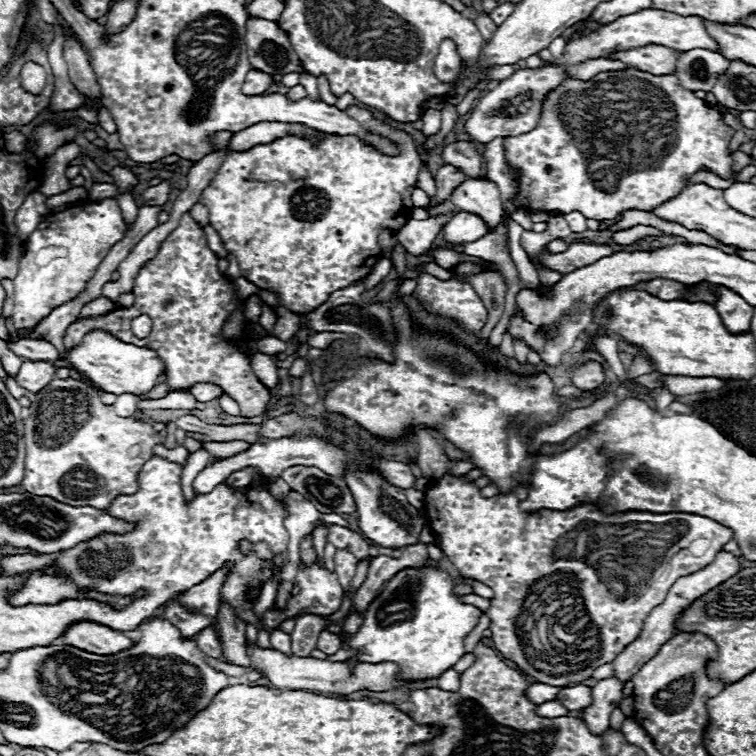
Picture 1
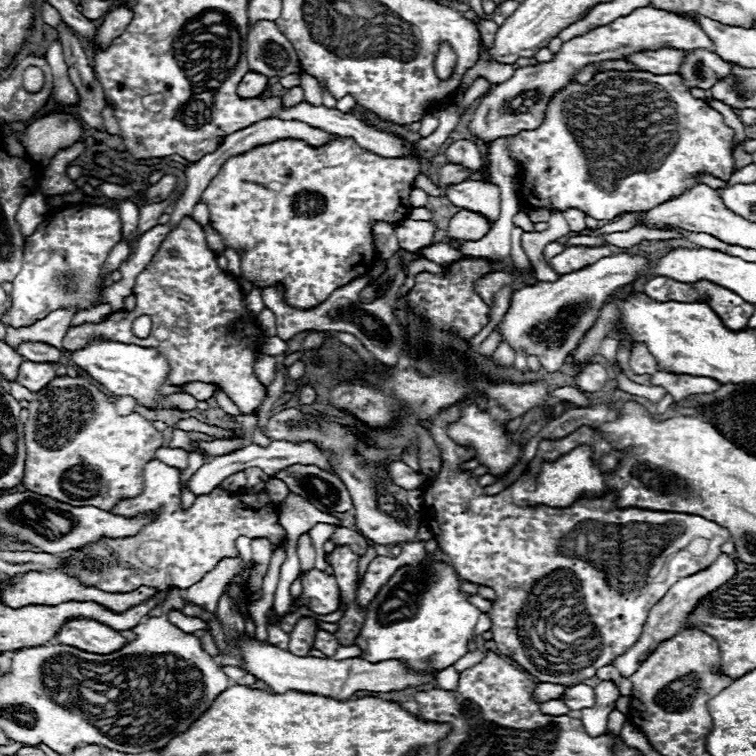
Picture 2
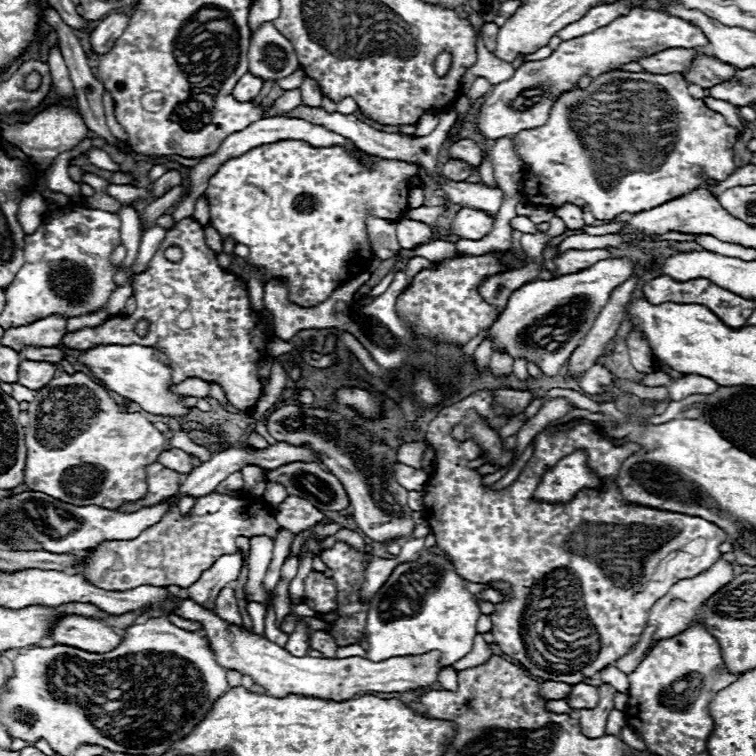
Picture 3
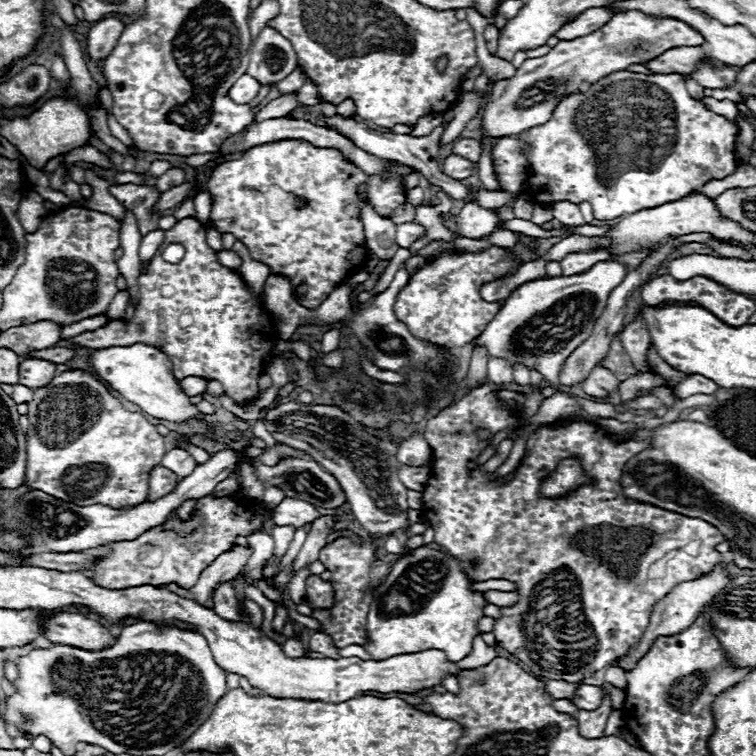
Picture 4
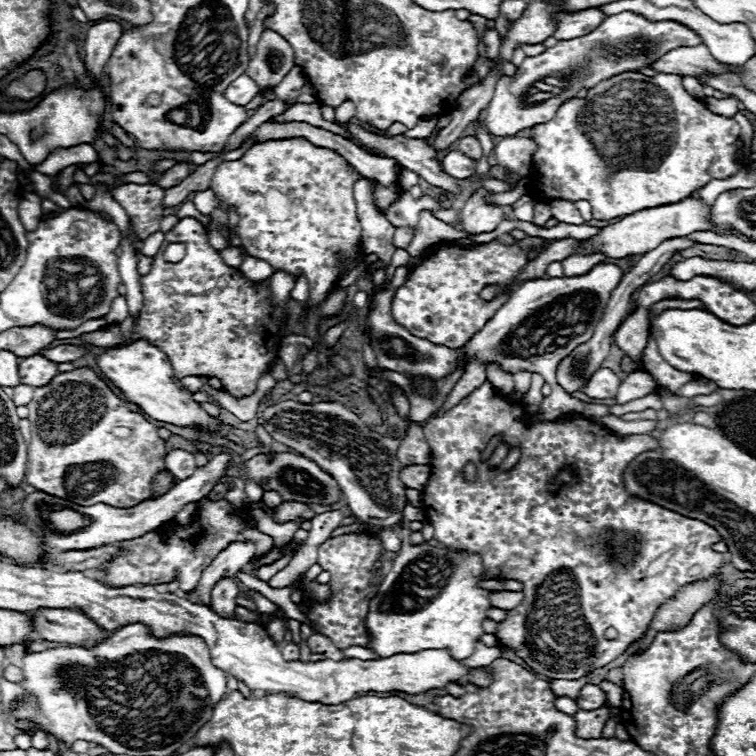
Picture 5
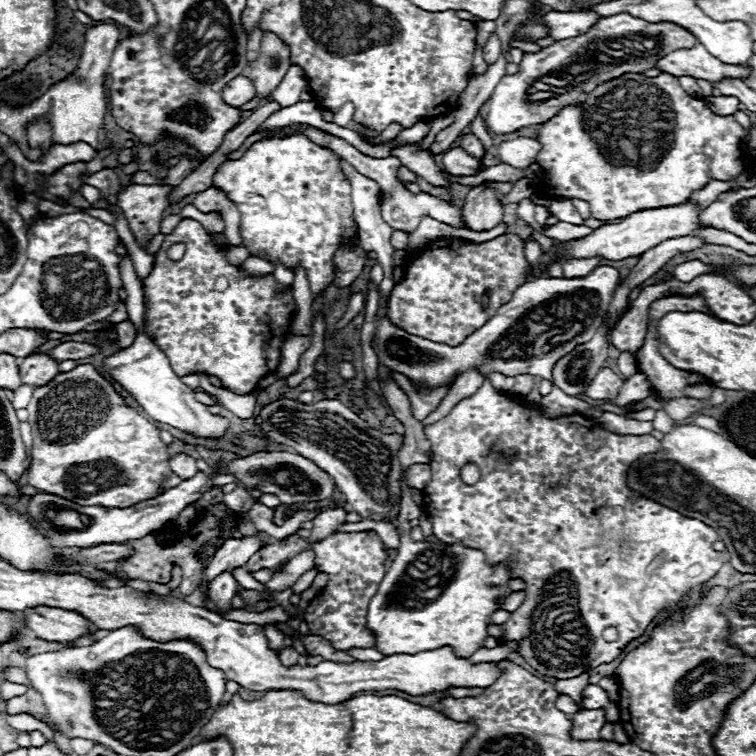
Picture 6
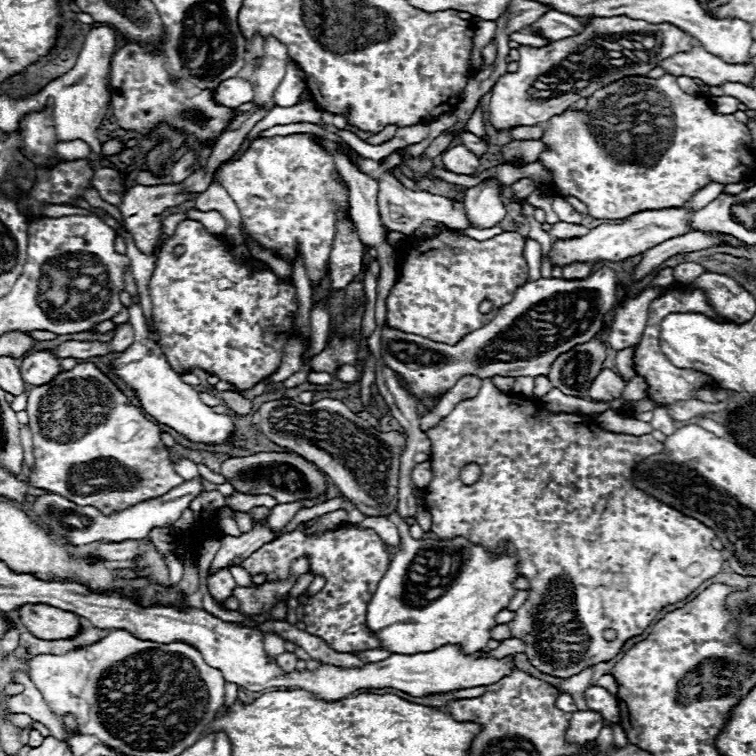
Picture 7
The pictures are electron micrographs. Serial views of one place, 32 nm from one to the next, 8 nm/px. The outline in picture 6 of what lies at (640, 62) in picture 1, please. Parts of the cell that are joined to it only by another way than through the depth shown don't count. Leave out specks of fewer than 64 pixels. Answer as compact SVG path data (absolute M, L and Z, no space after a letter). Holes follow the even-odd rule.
M696 44L694 48L688 48L688 50L674 50L666 54L664 58L660 58L660 62L656 62L656 68L666 74L692 76L708 82L720 80L724 76L744 80L750 74L746 66L732 66L732 64L720 62L702 44Z

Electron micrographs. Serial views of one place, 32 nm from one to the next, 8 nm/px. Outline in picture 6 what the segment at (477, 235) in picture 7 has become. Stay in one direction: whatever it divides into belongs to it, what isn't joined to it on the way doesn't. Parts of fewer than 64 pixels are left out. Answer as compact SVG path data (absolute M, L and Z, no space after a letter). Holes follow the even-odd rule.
M424 216L418 224L418 228L410 234L410 242L408 242L408 252L414 254L418 252L420 248L424 248L428 242L434 242L442 236L448 236L448 238L466 238L466 240L474 240L474 242L488 242L500 234L506 234L508 232L508 224L500 224L496 226L494 230L484 230L484 232L472 232L472 230L464 230L464 228L452 228L444 222L438 222L430 216Z

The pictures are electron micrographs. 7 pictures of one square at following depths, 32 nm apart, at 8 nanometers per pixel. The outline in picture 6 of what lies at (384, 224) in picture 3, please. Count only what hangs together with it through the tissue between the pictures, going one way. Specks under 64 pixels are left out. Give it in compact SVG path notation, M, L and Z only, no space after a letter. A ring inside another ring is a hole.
M342 160L342 168L344 168L344 172L350 176L350 180L352 180L352 202L354 202L354 218L356 218L356 222L358 222L358 226L360 226L360 244L362 244L362 248L366 250L366 252L376 252L378 254L378 263L382 268L384 268L384 280L382 280L382 284L378 286L378 290L382 292L382 294L386 294L386 292L390 292L392 290L392 266L394 266L393 262L393 254L395 252L394 247L390 244L390 236L392 236L392 228L384 222L384 218L382 218L382 214L380 214L380 206L378 206L378 184L374 182L374 180L370 180L370 178L366 178L366 176L362 176L362 174L358 174L348 162L344 162Z

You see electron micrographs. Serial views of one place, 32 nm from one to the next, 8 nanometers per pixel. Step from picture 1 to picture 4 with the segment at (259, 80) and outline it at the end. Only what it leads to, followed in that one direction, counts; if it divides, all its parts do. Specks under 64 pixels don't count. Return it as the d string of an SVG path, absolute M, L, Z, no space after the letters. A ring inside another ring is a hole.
M244 74L244 76L240 76L240 78L236 80L236 84L234 84L232 90L228 92L228 96L230 96L234 102L250 102L250 100L258 94L260 88L262 88L262 84L260 84L256 78L252 78L250 74Z

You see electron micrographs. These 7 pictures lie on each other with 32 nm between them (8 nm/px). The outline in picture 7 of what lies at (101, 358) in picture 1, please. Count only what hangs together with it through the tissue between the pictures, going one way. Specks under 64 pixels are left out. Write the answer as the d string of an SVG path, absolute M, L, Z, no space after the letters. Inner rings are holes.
M128 270L124 274L126 280L126 292L132 296L132 304L128 306L128 312L132 316L132 326L134 326L134 344L120 352L114 360L110 360L112 372L130 388L134 390L136 398L140 400L142 408L158 422L178 430L180 434L184 434L186 438L194 440L194 442L206 442L206 444L220 444L228 438L228 434L234 430L232 420L224 414L216 414L212 412L210 406L206 406L204 402L200 402L198 392L184 384L180 374L176 374L170 364L168 358L164 356L164 352L160 350L160 346L154 342L152 334L146 328L146 320L144 320L144 312L140 306L140 294L138 294L138 286L136 280L132 276L132 272Z

